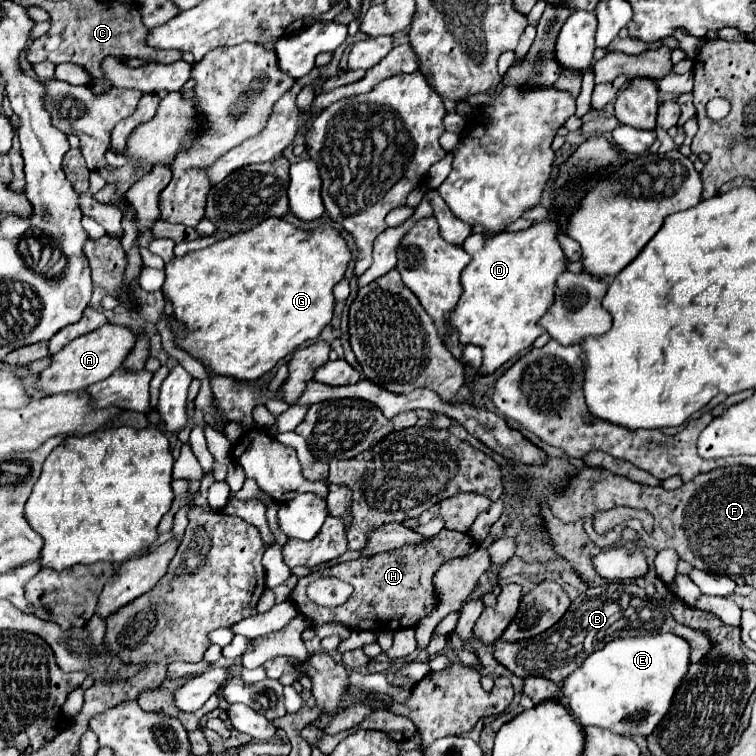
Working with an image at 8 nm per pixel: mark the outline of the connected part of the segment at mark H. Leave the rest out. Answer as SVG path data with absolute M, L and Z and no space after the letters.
M441 530L437 536L429 540L429 544L423 546L403 546L395 548L391 552L381 552L379 556L369 556L371 560L365 562L365 556L359 556L349 562L335 564L331 568L325 568L319 572L319 576L335 576L343 582L349 582L353 586L351 598L337 606L337 608L319 608L307 598L307 584L315 580L315 576L303 576L299 578L297 586L289 594L293 604L297 606L297 612L303 614L311 626L317 624L329 624L339 622L351 630L399 630L399 628L411 628L417 626L422 618L435 608L435 592L431 586L431 578L437 572L437 568L443 564L443 560L467 556L477 550L477 542L469 534L453 532L453 530Z

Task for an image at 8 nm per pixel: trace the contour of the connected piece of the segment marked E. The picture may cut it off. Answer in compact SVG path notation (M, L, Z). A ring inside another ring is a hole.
M655 634L655 636L637 636L637 638L617 638L605 644L601 650L593 652L579 670L567 676L563 684L563 696L569 702L571 712L583 726L601 726L615 734L623 736L649 736L659 720L669 712L671 700L683 682L683 676L689 668L691 646L687 640L675 634Z

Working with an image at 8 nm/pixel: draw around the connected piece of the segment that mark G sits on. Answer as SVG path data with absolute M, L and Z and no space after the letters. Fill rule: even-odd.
M271 218L271 220L263 220L263 224L257 224L251 232L239 232L235 236L229 236L225 240L219 240L203 250L195 250L185 254L183 258L175 258L173 262L165 264L165 284L163 284L163 292L169 296L169 300L173 302L173 314L179 322L185 324L187 328L187 336L183 340L175 340L177 346L185 348L191 356L195 356L197 360L203 362L203 366L213 368L213 372L221 374L221 376L233 376L237 380L257 380L261 378L265 372L269 372L279 360L283 360L285 356L289 356L291 352L295 352L299 346L303 346L307 340L315 340L321 330L331 322L333 316L333 286L337 282L343 280L349 262L353 260L353 252L347 244L347 240L343 238L343 234L339 230L335 230L331 224L321 222L315 230L301 230L297 226L293 226L291 222L283 220L283 218Z

